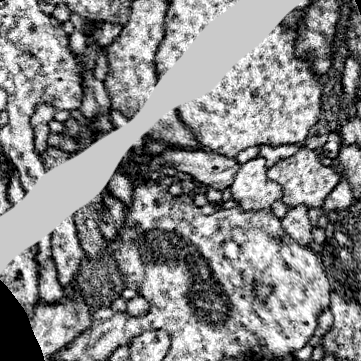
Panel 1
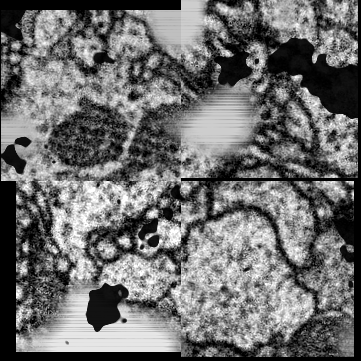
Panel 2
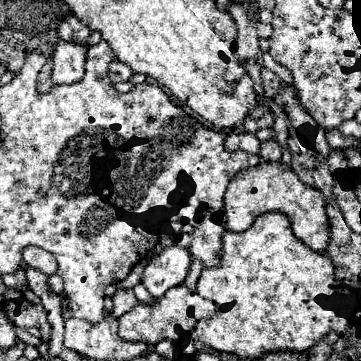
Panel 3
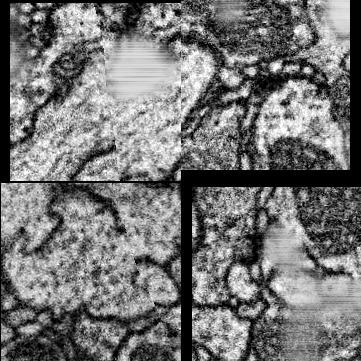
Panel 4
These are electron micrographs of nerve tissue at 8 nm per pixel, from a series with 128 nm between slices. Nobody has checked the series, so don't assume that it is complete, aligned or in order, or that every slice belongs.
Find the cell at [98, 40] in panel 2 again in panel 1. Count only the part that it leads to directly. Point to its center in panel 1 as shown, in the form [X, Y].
[148, 349]

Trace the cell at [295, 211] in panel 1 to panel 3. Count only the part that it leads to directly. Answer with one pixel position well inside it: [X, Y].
[124, 300]

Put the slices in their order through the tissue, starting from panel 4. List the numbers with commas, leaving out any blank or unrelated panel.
4, 3, 2, 1

